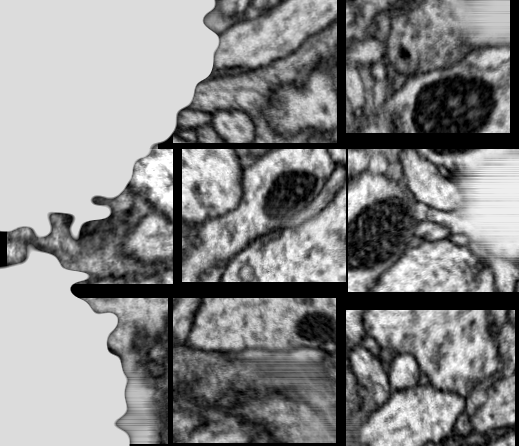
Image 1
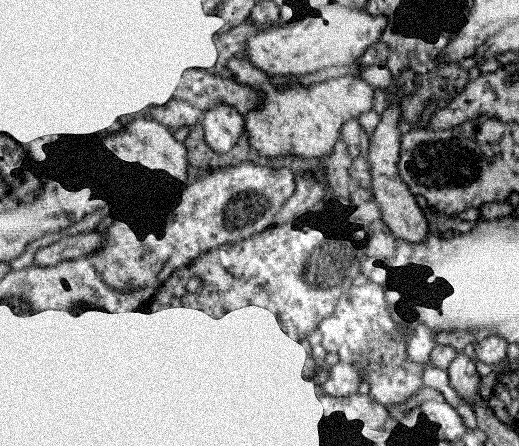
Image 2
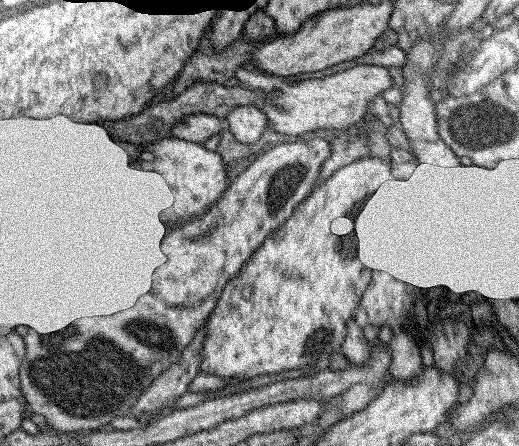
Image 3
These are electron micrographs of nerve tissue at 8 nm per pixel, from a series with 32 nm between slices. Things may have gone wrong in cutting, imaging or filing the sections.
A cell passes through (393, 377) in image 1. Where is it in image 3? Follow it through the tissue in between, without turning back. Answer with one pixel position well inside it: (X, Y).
(406, 354)

